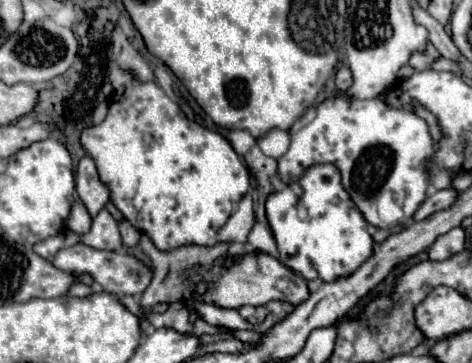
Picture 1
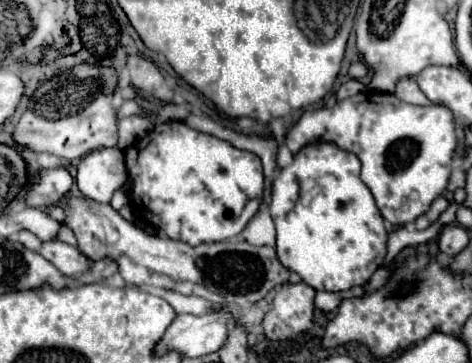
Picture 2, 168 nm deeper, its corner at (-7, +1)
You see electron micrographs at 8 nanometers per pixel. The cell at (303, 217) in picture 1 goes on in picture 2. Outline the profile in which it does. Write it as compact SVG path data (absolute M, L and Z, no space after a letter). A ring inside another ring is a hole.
M315 141L297 151L293 163L283 167L273 179L273 201L269 209L277 229L277 257L283 267L297 273L315 291L347 291L355 285L365 285L385 259L385 221L359 173L361 163L355 153L343 151L329 141Z

